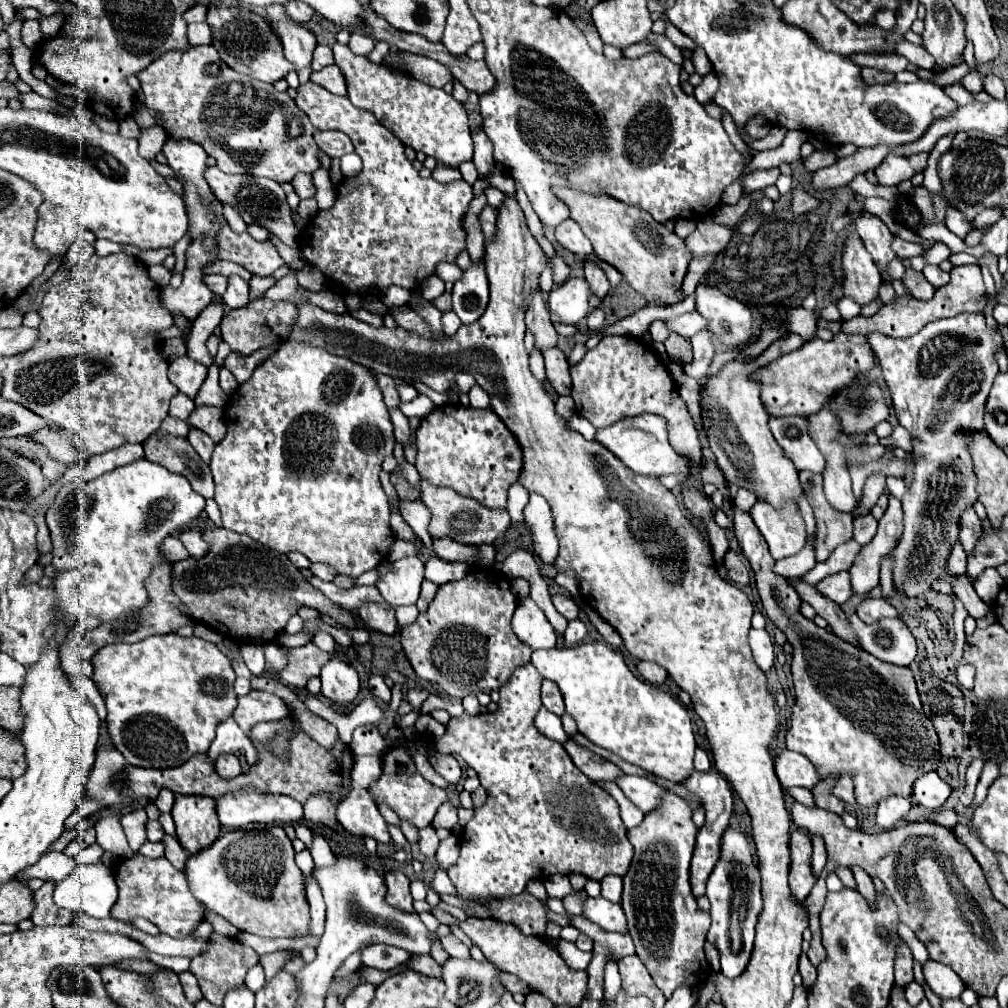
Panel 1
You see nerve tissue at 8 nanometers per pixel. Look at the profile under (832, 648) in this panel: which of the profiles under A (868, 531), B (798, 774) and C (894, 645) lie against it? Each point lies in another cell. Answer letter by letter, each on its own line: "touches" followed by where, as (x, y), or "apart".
A: apart
B: touches (807, 759)
C: touches (881, 659)

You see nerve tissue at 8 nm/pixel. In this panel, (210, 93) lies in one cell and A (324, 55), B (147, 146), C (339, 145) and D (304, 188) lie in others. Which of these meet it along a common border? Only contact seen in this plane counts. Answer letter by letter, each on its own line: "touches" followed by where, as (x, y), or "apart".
A: apart
B: touches (165, 129)
C: touches (315, 141)
D: touches (300, 172)

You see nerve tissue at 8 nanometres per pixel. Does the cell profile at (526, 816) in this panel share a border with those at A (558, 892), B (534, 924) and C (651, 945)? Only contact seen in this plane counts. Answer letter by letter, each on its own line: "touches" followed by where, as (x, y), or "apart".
A: touches (555, 873)
B: touches (505, 898)
C: touches (632, 853)

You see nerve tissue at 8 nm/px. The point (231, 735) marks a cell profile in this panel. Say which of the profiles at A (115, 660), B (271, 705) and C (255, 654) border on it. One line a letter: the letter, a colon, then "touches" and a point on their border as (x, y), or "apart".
A: touches (215, 732)
B: touches (240, 726)
C: apart

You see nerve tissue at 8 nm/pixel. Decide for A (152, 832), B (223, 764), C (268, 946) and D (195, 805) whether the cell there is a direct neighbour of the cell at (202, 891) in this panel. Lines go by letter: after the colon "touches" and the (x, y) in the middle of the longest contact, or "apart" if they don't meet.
A: apart
B: apart
C: touches (271, 938)
D: touches (205, 847)

